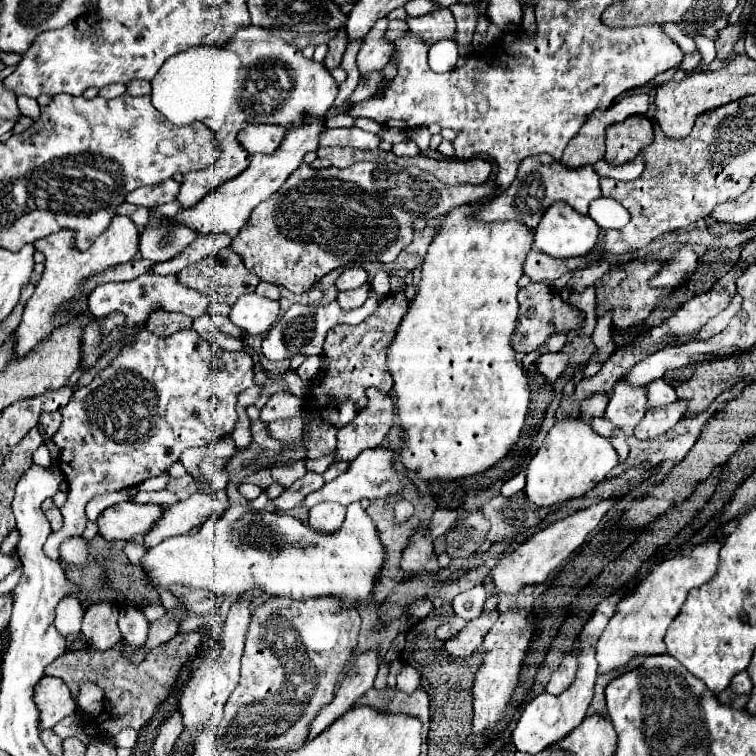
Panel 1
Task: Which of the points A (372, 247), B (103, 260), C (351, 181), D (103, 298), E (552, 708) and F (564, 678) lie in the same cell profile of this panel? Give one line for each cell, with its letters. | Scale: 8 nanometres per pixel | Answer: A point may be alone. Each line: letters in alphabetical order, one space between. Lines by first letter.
A C
B
D
E
F

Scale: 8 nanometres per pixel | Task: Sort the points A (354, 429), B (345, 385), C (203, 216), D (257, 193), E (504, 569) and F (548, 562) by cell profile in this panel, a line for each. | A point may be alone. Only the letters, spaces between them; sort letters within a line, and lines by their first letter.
A
B
C D
E F

